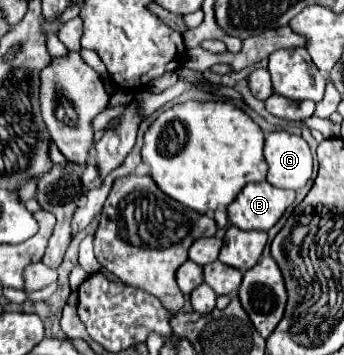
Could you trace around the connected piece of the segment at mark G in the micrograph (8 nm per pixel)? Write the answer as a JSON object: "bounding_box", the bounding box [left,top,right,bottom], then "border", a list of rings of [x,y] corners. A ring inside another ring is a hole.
{"bounding_box":[265,131,313,189],"border":[[[273,131],[265,137],[265,159],[269,163],[269,173],[267,173],[267,181],[273,187],[281,187],[281,189],[299,189],[303,187],[313,173],[313,155],[311,149],[307,145],[307,141],[299,135],[287,133],[287,131]]]}

